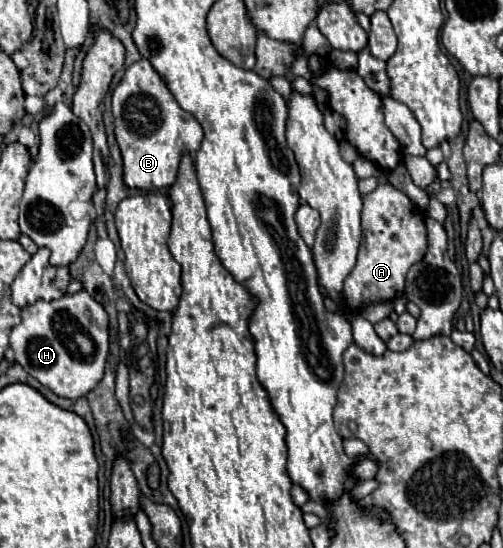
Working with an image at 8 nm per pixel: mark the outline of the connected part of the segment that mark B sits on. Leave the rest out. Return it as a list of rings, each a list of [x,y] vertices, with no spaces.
[[[145,58],[131,64],[113,88],[113,116],[115,138],[125,164],[123,180],[129,188],[159,190],[171,186],[177,178],[183,152],[197,152],[203,140],[203,128],[197,118],[177,104],[163,78]]]

